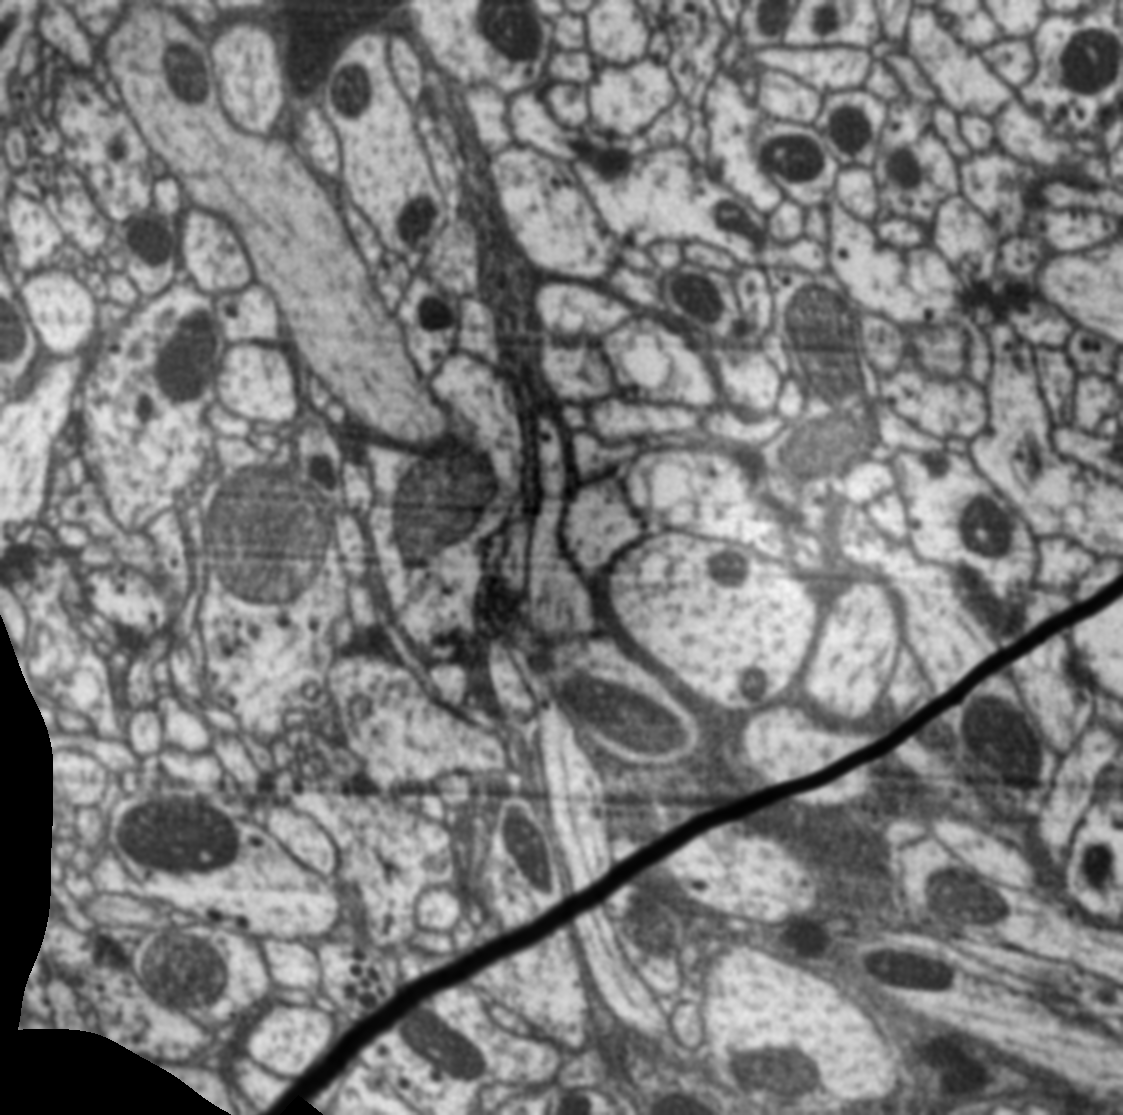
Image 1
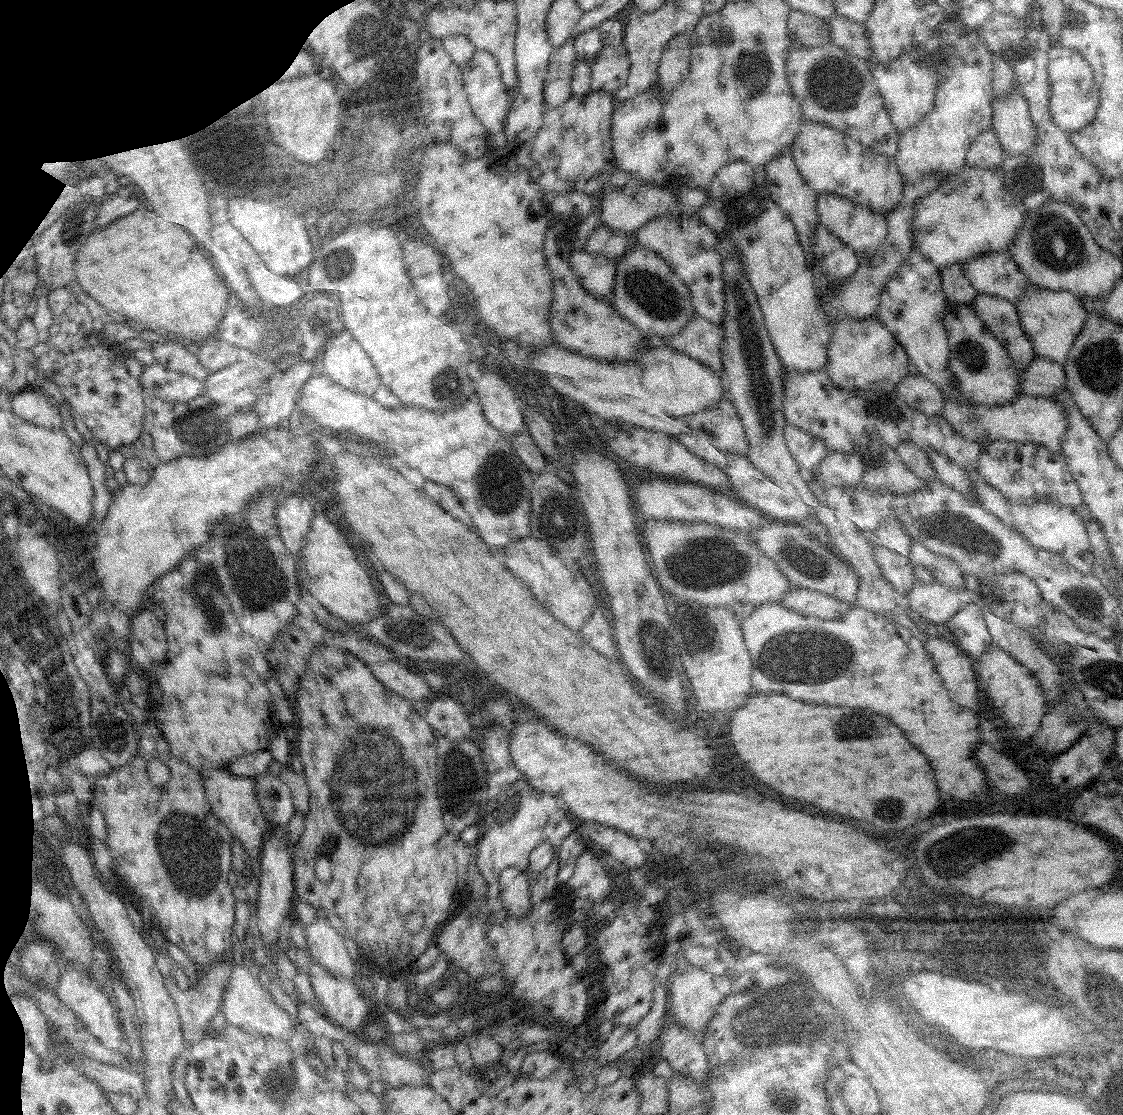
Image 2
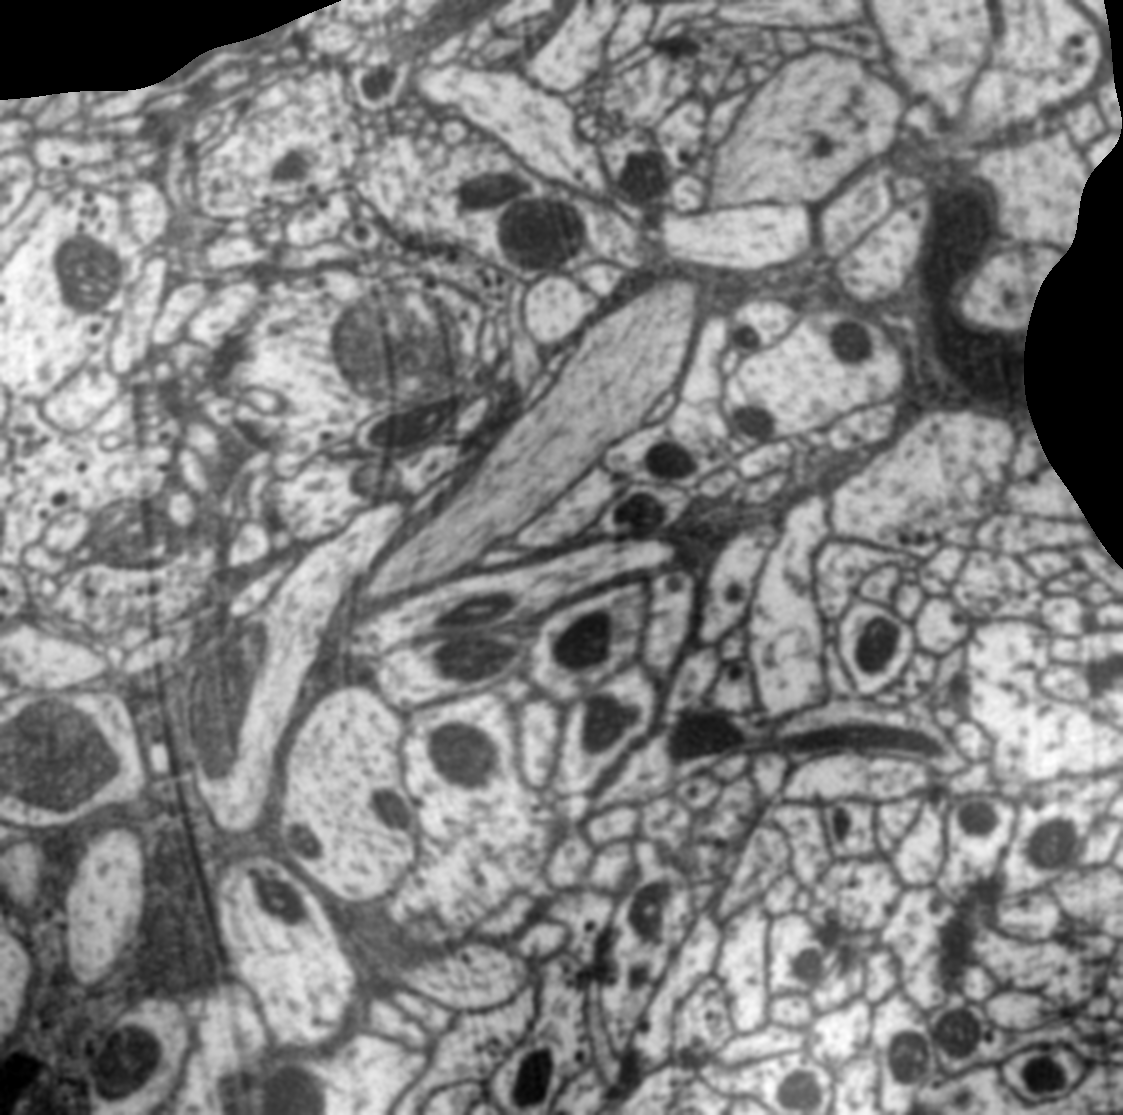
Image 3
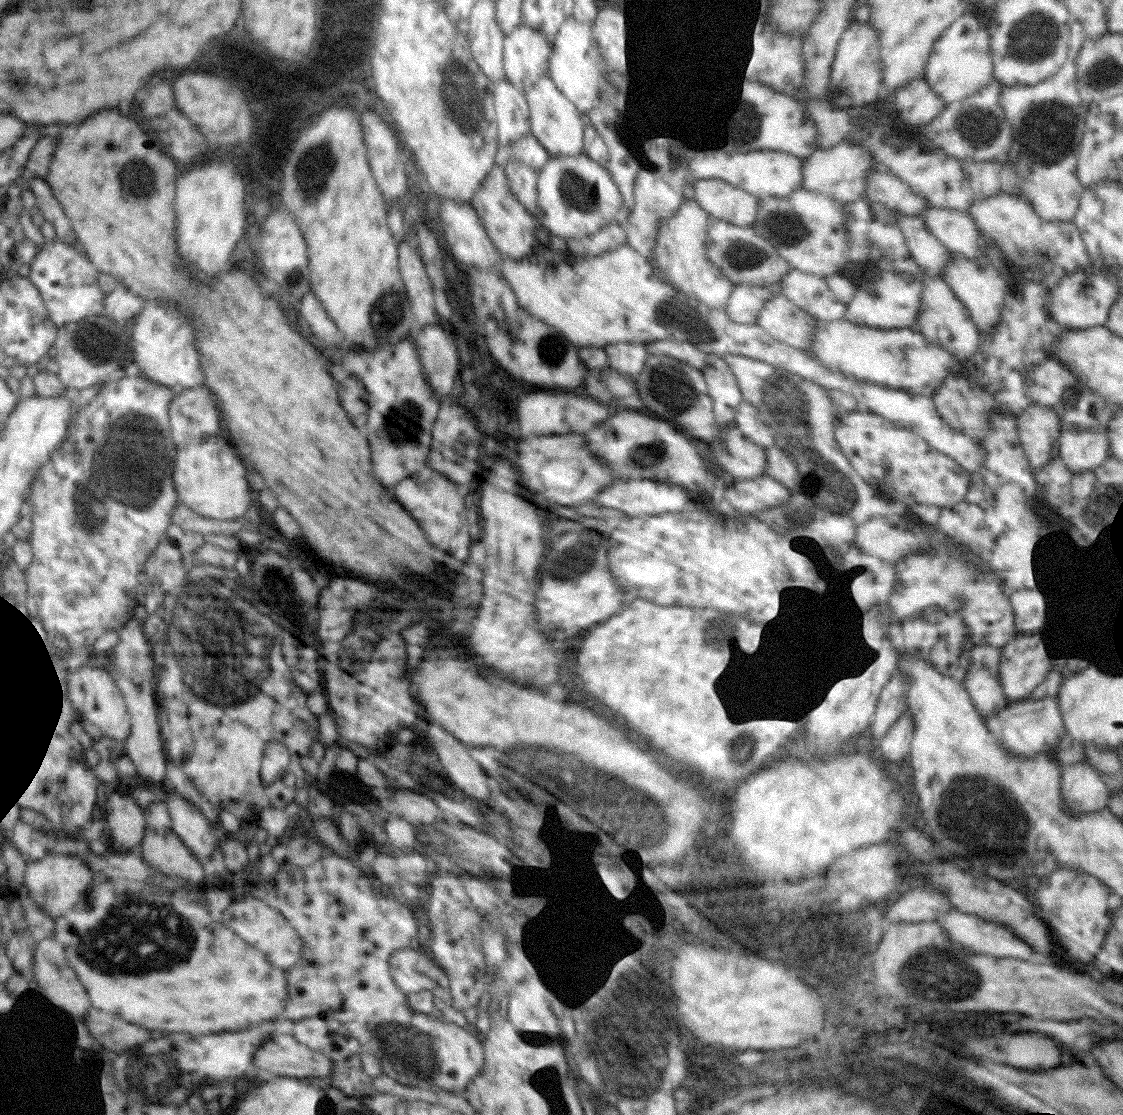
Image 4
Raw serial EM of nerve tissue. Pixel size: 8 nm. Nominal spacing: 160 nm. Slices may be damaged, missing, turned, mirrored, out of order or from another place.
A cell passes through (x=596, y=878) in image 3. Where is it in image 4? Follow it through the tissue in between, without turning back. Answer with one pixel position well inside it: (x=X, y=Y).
(x=782, y=468)

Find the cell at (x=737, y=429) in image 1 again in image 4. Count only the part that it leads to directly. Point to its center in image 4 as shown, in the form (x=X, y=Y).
(x=762, y=493)

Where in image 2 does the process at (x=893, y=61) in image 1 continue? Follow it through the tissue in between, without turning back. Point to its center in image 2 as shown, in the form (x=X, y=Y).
(x=998, y=275)

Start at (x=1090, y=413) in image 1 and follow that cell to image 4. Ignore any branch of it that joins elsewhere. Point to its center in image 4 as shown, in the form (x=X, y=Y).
(x=1083, y=450)

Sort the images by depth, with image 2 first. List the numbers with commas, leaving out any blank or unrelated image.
2, 3, 4, 1

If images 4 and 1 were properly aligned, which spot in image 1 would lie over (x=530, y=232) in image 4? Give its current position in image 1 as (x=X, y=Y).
(x=582, y=129)

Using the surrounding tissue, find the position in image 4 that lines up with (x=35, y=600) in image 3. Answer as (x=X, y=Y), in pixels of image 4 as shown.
(x=469, y=990)

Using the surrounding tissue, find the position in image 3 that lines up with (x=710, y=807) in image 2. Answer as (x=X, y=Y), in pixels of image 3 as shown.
(x=291, y=672)

